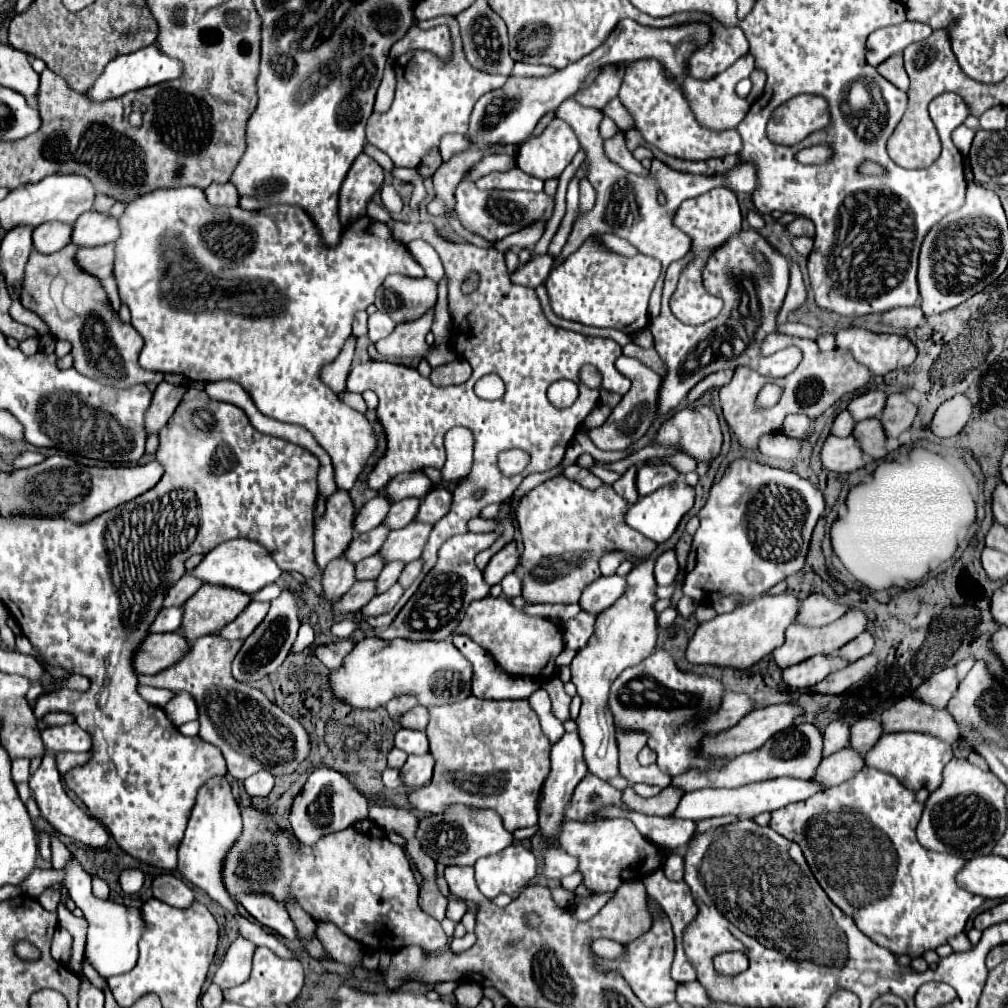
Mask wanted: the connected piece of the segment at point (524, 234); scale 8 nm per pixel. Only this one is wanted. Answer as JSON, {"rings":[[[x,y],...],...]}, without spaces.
{"rings":[[[536,221],[536,225],[528,225],[528,229],[522,229],[520,233],[514,233],[512,237],[504,237],[502,241],[496,243],[496,249],[498,251],[508,251],[510,247],[534,247],[538,243],[538,239],[542,237],[544,233],[544,221]]]}

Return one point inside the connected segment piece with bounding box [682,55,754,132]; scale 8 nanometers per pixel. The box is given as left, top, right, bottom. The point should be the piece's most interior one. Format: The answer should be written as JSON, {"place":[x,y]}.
{"place":[716,98]}

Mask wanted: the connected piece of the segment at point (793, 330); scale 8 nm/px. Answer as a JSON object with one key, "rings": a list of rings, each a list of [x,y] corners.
{"rings":[[[784,323],[778,327],[780,333],[786,333],[786,335],[796,335],[796,337],[808,337],[808,339],[816,339],[816,331],[812,327],[806,327],[806,325],[800,325],[800,323]]]}

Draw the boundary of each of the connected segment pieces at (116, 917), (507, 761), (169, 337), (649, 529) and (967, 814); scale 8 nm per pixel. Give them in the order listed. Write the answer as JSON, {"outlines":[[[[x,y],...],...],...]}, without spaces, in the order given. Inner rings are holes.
{"outlines":[[[[72,857],[62,871],[34,869],[28,875],[28,881],[24,881],[22,891],[26,895],[30,895],[30,897],[38,897],[46,887],[54,885],[54,881],[64,881],[66,883],[72,901],[82,910],[84,917],[88,921],[86,961],[102,977],[128,973],[136,965],[138,941],[140,941],[140,933],[144,933],[144,921],[140,921],[140,909],[138,907],[124,907],[124,905],[118,905],[118,903],[104,901],[104,899],[95,897],[92,893],[92,887],[90,887],[90,875],[82,869],[82,865],[76,861],[76,857]]],[[[474,695],[460,703],[428,707],[430,723],[426,729],[430,753],[436,761],[430,785],[410,793],[412,807],[422,813],[442,813],[452,803],[462,803],[478,809],[494,809],[502,815],[504,827],[516,831],[520,827],[534,827],[538,821],[538,799],[544,779],[550,773],[550,741],[540,729],[536,713],[528,701],[484,701]]],[[[178,187],[178,189],[158,189],[152,193],[146,193],[142,197],[138,197],[136,201],[128,203],[122,217],[118,219],[120,225],[120,237],[116,239],[116,261],[114,261],[114,277],[116,277],[116,285],[118,285],[118,293],[122,303],[128,305],[130,315],[132,315],[132,327],[144,337],[146,345],[140,353],[140,365],[148,371],[160,371],[160,373],[180,373],[192,381],[222,381],[222,379],[230,379],[236,381],[244,387],[244,391],[250,393],[252,401],[256,403],[256,407],[278,421],[284,423],[296,423],[296,425],[304,425],[318,441],[318,445],[322,445],[328,455],[332,457],[334,463],[334,473],[336,473],[336,485],[342,489],[352,489],[352,485],[356,483],[366,459],[370,457],[370,453],[376,449],[376,439],[374,439],[374,431],[370,427],[370,423],[366,421],[366,417],[358,411],[354,411],[352,407],[344,405],[336,393],[332,389],[328,389],[320,379],[318,373],[320,369],[334,361],[334,357],[340,353],[346,337],[352,333],[352,319],[354,313],[360,309],[366,309],[368,305],[374,303],[374,295],[378,291],[378,287],[384,283],[386,275],[390,273],[400,273],[406,277],[424,277],[424,269],[414,261],[414,257],[408,253],[408,249],[392,237],[388,225],[378,223],[378,221],[370,221],[368,217],[362,217],[360,221],[354,221],[344,233],[340,243],[334,249],[326,249],[322,245],[320,233],[314,225],[314,221],[308,217],[308,213],[296,205],[272,205],[270,209],[260,209],[260,211],[244,211],[240,207],[212,207],[208,205],[204,191],[196,189],[196,187]],[[166,247],[168,251],[176,251],[182,253],[184,257],[188,257],[190,261],[182,261],[180,269],[184,275],[174,275],[174,269],[170,267],[170,263],[166,261]],[[236,281],[248,281],[250,289],[244,289],[248,293],[238,293],[240,289],[230,283]]],[[[684,479],[674,481],[672,485],[660,487],[660,489],[656,489],[656,493],[650,493],[648,497],[642,497],[640,501],[636,501],[626,515],[626,523],[630,527],[634,527],[636,531],[644,533],[648,539],[652,539],[656,543],[664,543],[676,531],[682,517],[694,507],[694,499],[696,499],[696,493],[694,493],[692,485],[688,485]]],[[[952,759],[942,773],[942,785],[924,803],[916,835],[922,847],[964,859],[990,855],[1006,829],[1006,789],[994,777],[966,759]],[[968,795],[968,797],[962,797]]]]}

